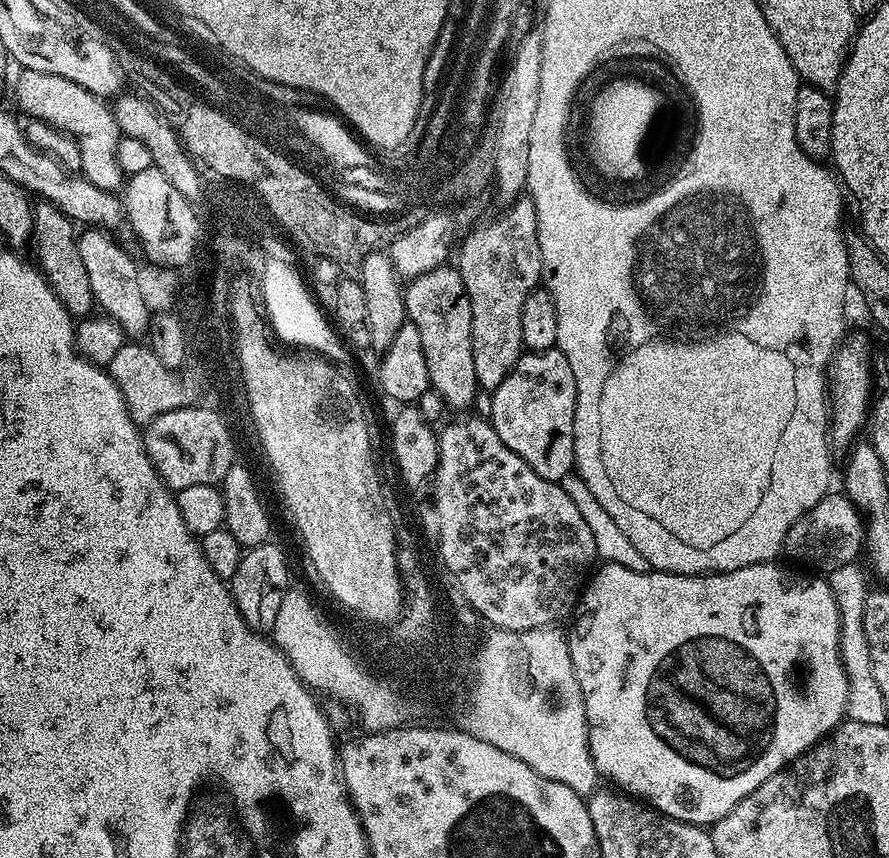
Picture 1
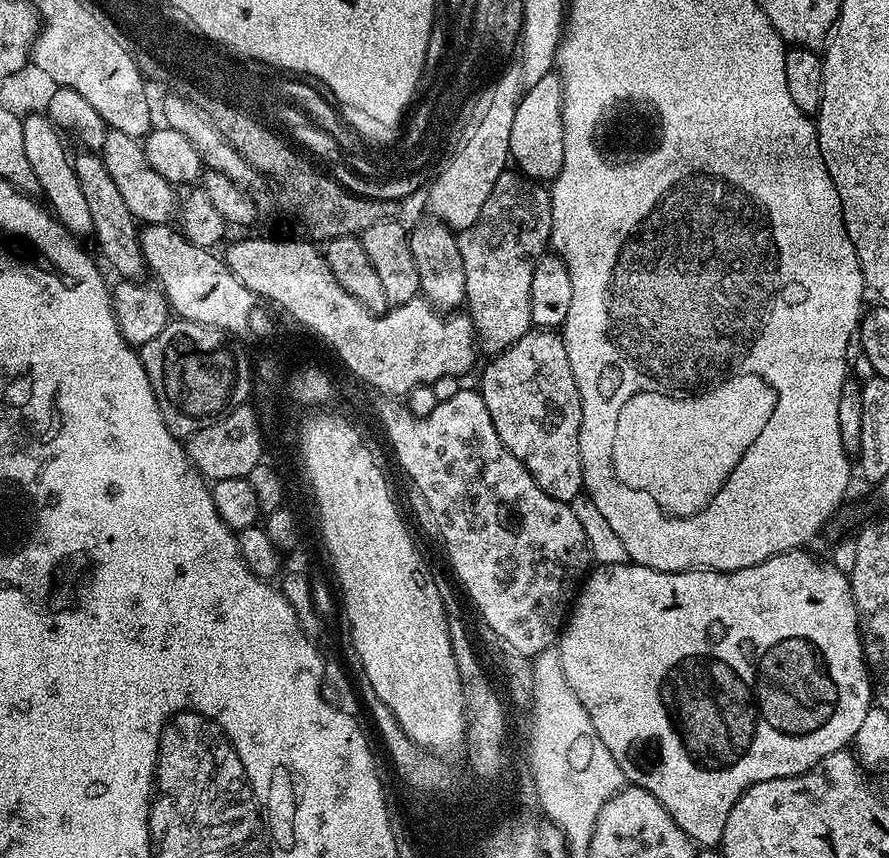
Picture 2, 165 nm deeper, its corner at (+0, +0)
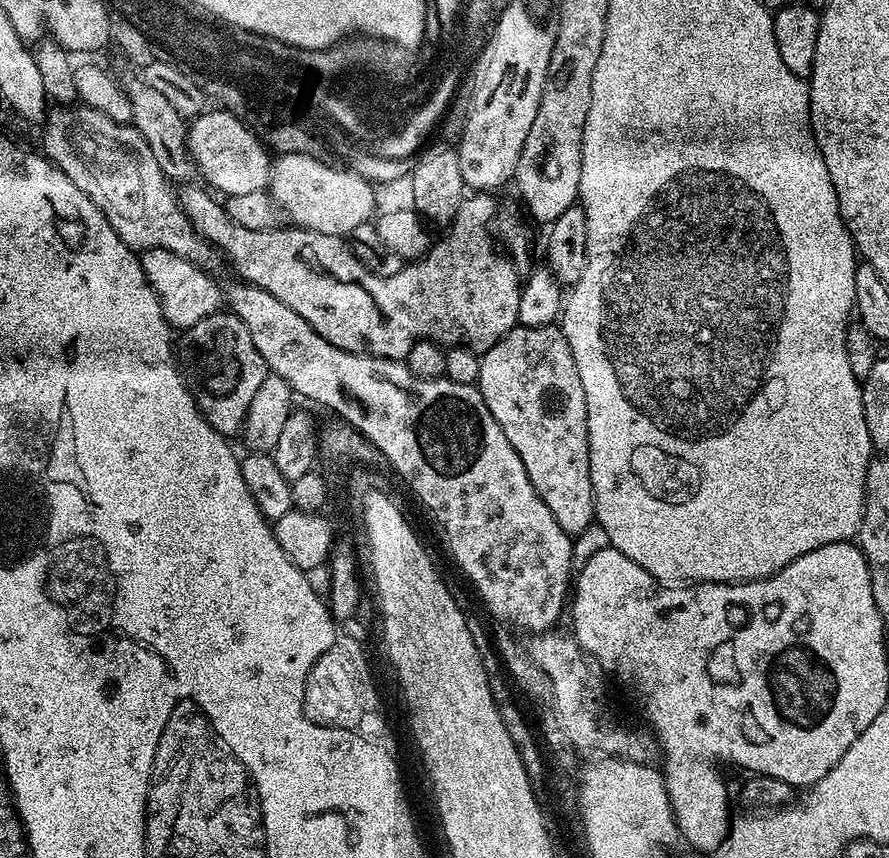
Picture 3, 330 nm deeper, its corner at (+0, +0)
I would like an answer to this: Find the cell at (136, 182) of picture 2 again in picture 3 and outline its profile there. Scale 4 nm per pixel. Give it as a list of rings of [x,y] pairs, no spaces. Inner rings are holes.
[[[184,182],[178,188],[180,205],[194,230],[198,230],[201,238],[209,240],[223,252],[230,268],[232,264],[233,270],[240,275],[237,277],[274,294],[278,302],[286,302],[286,306],[290,306],[294,314],[306,318],[306,322],[310,322],[312,329],[322,334],[326,342],[342,350],[365,352],[367,356],[381,356],[387,360],[404,360],[414,342],[433,340],[441,346],[463,346],[483,354],[511,328],[517,327],[522,276],[494,239],[492,223],[498,213],[495,195],[487,192],[465,195],[452,223],[447,225],[445,232],[448,233],[437,244],[435,241],[419,260],[405,263],[398,274],[379,276],[350,251],[349,241],[345,237],[318,234],[314,230],[295,226],[246,230],[246,226],[233,224],[223,203],[219,199],[216,201],[217,197],[207,187],[197,184]]]

